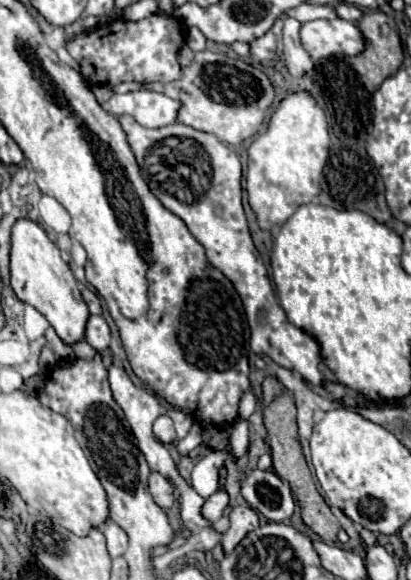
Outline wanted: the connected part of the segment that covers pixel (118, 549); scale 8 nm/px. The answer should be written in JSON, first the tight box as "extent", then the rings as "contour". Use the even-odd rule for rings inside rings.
{"extent":[102,519,128,557],"contour":[[[108,519],[106,525],[102,527],[102,533],[106,537],[106,545],[108,545],[110,557],[120,557],[126,551],[126,547],[128,547],[126,531],[120,529],[112,519]]]}

